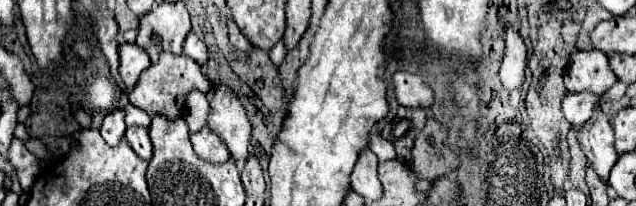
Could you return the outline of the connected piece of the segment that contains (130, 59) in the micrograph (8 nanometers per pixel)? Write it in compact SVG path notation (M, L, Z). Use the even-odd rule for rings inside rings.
M121 45L119 47L119 77L131 91L139 79L139 75L149 67L149 55L137 45Z

